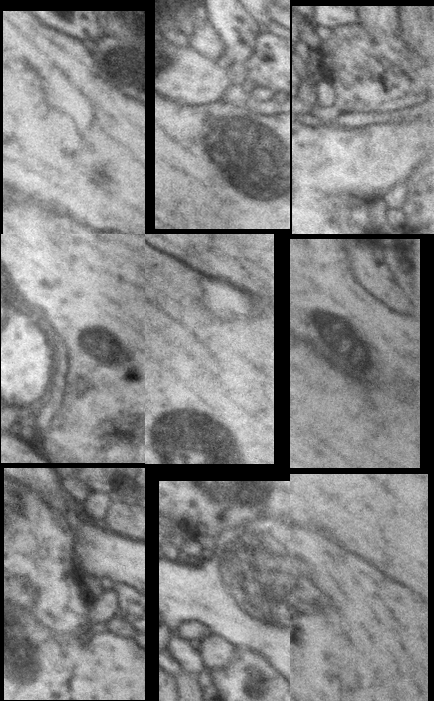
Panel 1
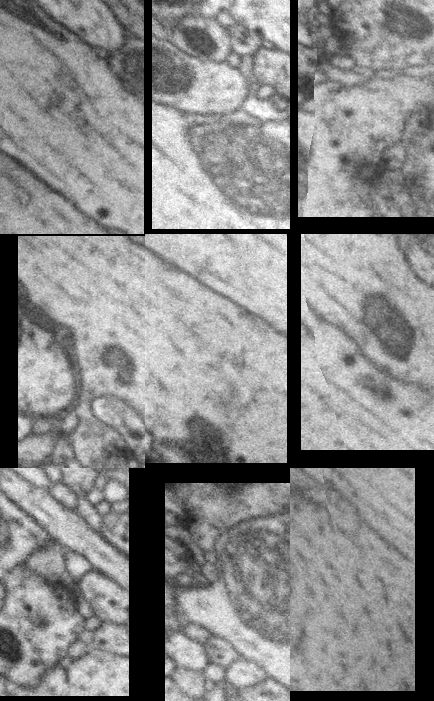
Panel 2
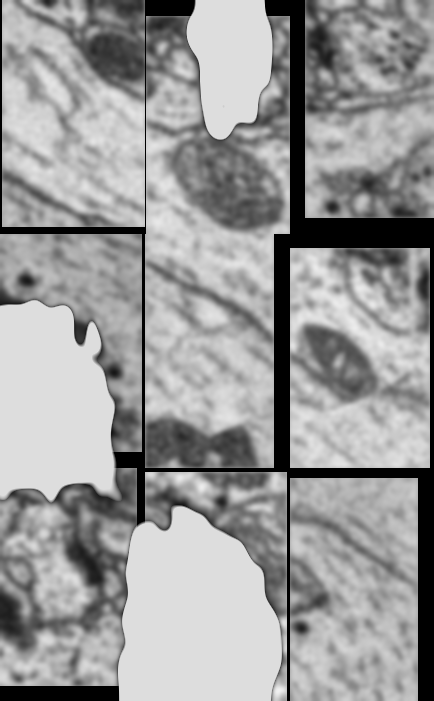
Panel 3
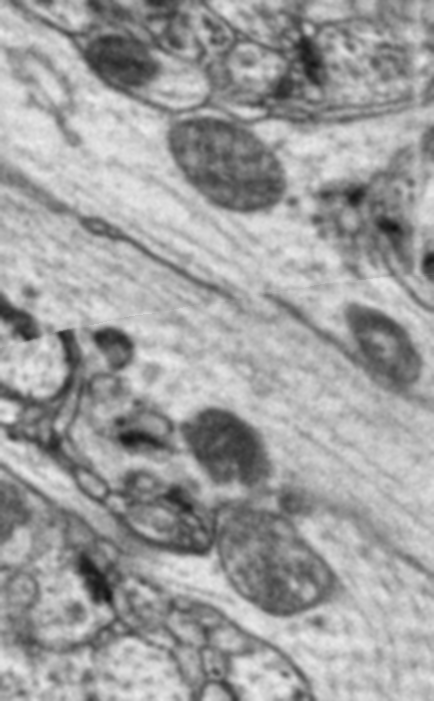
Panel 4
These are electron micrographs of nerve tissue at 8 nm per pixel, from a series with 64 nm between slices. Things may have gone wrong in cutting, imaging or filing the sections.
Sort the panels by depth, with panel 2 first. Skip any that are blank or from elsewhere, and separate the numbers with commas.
2, 4, 3, 1

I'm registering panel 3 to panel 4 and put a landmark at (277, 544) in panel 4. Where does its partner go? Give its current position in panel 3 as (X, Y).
(273, 544)

